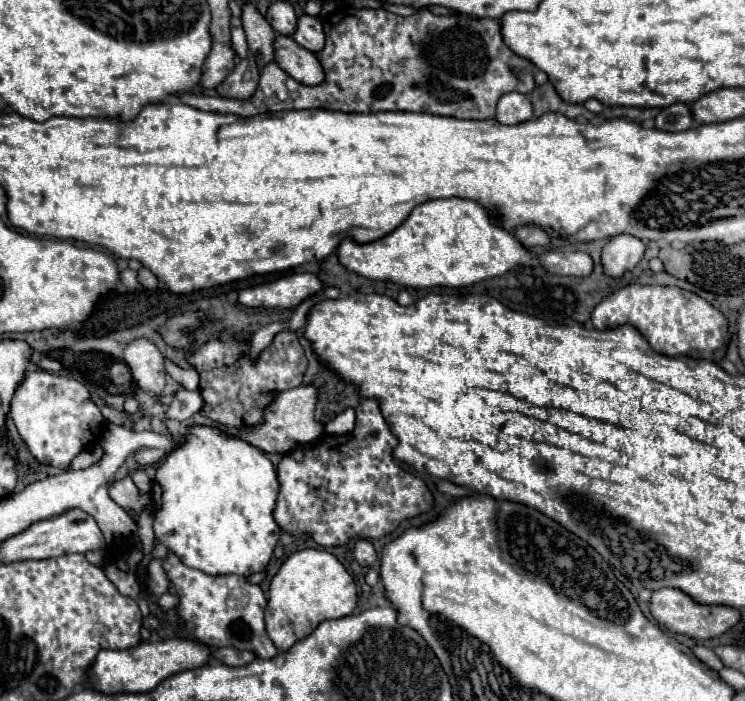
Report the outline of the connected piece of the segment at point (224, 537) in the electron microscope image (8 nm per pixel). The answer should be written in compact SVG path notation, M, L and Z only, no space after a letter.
M193 426L185 444L159 466L151 486L153 530L179 560L211 576L249 576L263 570L281 538L273 518L279 480L271 460L219 426Z

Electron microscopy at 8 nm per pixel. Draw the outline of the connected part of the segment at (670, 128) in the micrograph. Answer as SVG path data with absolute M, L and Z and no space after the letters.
M671 104L663 108L655 118L655 128L663 132L681 132L691 126L693 126L693 118L685 104Z

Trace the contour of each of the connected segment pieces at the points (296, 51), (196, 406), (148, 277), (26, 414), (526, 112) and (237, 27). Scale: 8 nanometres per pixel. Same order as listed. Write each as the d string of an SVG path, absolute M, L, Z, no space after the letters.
M291 36L275 38L275 62L301 84L321 84L325 80L317 56L301 48Z
M179 390L173 398L173 402L169 404L167 412L165 412L165 418L167 420L187 420L191 418L193 414L197 414L199 410L203 408L203 400L201 400L201 394L195 390L195 392L189 392L189 390Z
M141 268L141 270L137 272L137 280L141 282L141 286L143 286L143 288L149 288L149 290L157 288L157 278L155 278L155 276L153 276L153 272L149 272L147 268Z
M41 370L29 372L19 384L11 400L11 418L31 456L41 464L63 470L69 470L71 460L89 444L91 448L97 446L107 426L107 418L93 404L85 384Z
M509 92L503 94L497 102L497 116L495 116L501 124L513 126L513 124L521 124L533 118L533 108L531 102L525 94L519 92Z
M233 18L233 20L231 20L231 40L233 40L233 46L235 46L237 56L239 56L239 58L245 58L245 56L249 54L249 48L247 48L245 30L243 30L239 18Z

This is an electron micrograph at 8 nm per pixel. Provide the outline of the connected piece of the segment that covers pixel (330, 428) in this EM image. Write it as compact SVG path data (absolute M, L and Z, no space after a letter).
M347 408L337 418L333 418L329 424L325 424L325 434L343 436L343 434L351 432L353 426L355 426L355 410L353 408Z

